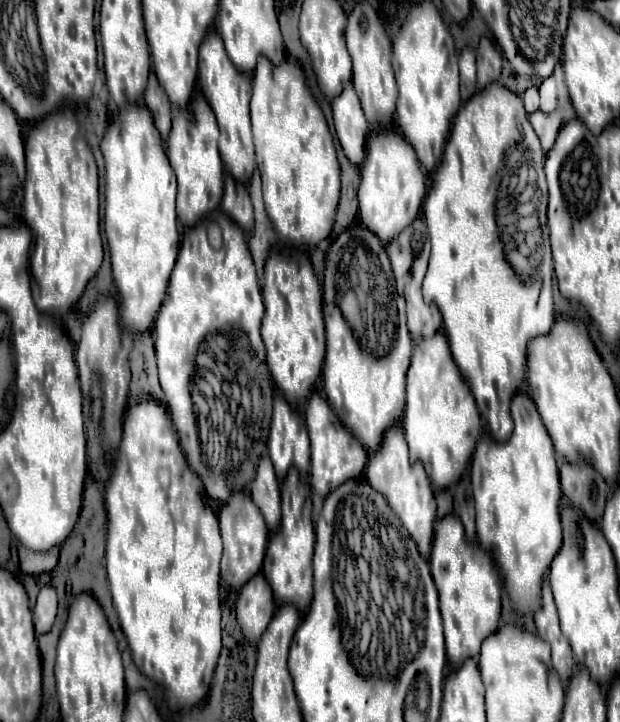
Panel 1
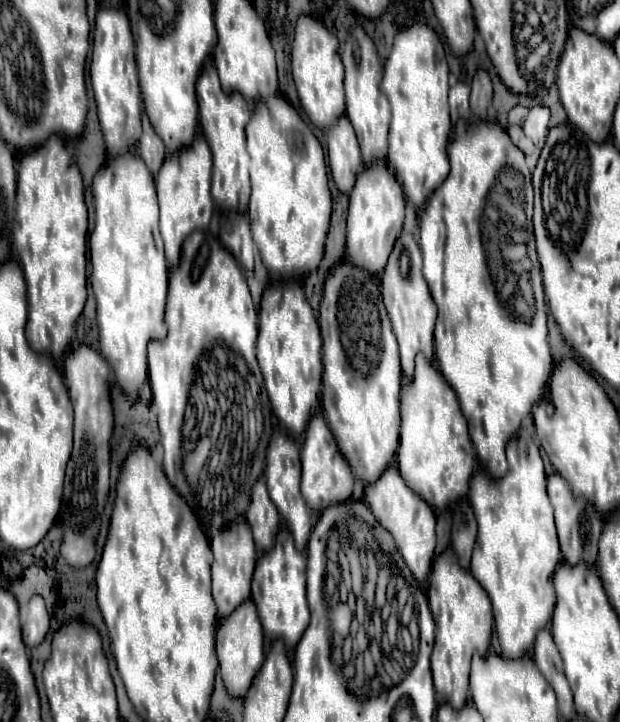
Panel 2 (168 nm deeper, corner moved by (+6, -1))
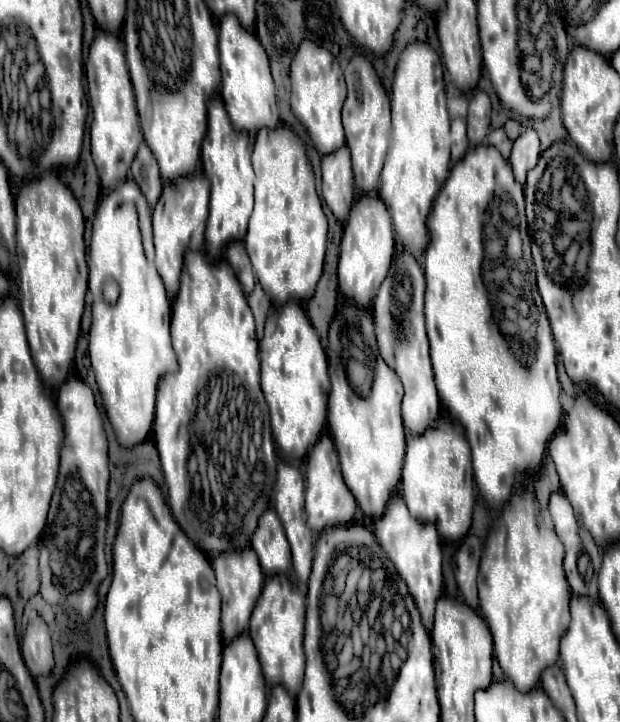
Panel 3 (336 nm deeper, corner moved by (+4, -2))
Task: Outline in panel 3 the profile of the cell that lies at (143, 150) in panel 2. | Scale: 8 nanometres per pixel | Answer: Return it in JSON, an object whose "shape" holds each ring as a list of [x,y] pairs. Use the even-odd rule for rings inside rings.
{"shape":[[[146,142],[140,144],[136,160],[132,162],[132,178],[140,186],[142,194],[148,198],[148,204],[154,206],[156,200],[158,200],[158,196],[160,196],[162,176],[160,176],[158,160],[154,158],[154,154],[148,148]]]}

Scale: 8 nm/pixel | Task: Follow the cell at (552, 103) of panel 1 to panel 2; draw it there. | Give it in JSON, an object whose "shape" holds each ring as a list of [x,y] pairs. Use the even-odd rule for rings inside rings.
{"shape":[[[534,107],[534,109],[530,109],[530,113],[522,125],[524,135],[534,143],[536,151],[540,151],[546,143],[548,119],[550,119],[550,111],[546,107]]]}

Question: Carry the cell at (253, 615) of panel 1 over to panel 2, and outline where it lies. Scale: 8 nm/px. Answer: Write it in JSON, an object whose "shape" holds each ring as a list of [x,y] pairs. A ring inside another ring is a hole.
{"shape":[[[246,601],[216,631],[216,653],[218,653],[218,661],[220,661],[220,675],[224,679],[228,695],[232,699],[242,701],[242,695],[246,695],[246,687],[250,687],[250,679],[254,679],[254,675],[258,673],[258,667],[262,667],[264,651],[266,651],[266,647],[264,647],[262,625],[258,623],[254,603]]]}

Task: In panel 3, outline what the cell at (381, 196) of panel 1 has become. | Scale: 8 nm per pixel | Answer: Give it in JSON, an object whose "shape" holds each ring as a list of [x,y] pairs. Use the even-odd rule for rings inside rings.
{"shape":[[[360,194],[350,210],[350,216],[344,226],[342,244],[340,244],[340,262],[338,262],[338,286],[340,292],[356,300],[356,304],[368,306],[380,284],[384,282],[394,256],[394,228],[392,214],[384,200],[378,194]]]}

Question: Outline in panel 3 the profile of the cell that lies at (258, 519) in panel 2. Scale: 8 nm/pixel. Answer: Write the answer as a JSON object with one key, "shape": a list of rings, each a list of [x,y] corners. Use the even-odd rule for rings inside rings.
{"shape":[[[272,506],[258,518],[258,526],[252,534],[252,548],[258,554],[260,566],[266,574],[290,576],[290,546],[282,528],[282,522]]]}

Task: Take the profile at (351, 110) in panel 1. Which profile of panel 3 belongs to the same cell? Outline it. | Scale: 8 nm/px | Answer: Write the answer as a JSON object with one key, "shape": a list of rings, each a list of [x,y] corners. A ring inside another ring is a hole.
{"shape":[[[348,146],[324,156],[322,160],[322,196],[334,216],[344,222],[354,202],[354,170]]]}

